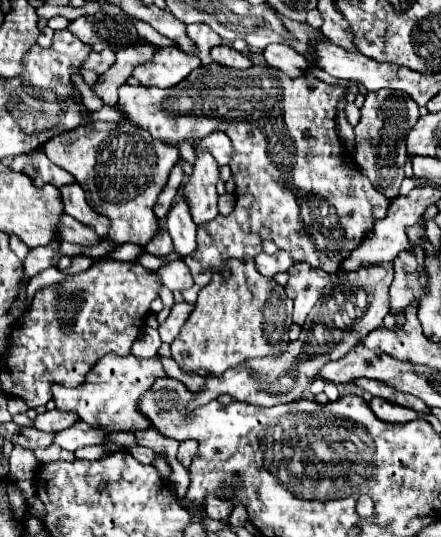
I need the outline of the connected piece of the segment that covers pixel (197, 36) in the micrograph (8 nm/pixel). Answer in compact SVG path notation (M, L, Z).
M190 24L190 26L186 26L186 36L192 40L194 52L202 60L202 66L210 66L212 64L210 50L214 46L222 44L222 38L218 34L214 34L210 30L210 26L202 26L202 24Z

